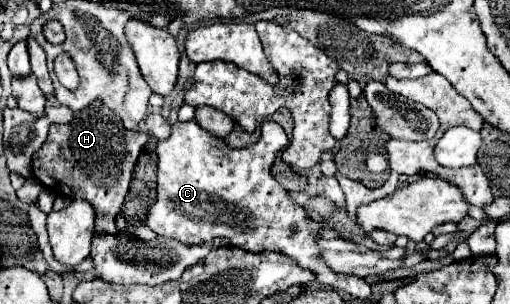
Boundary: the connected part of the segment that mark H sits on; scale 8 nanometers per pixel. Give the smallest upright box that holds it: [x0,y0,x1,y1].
[33,102,149,232]

